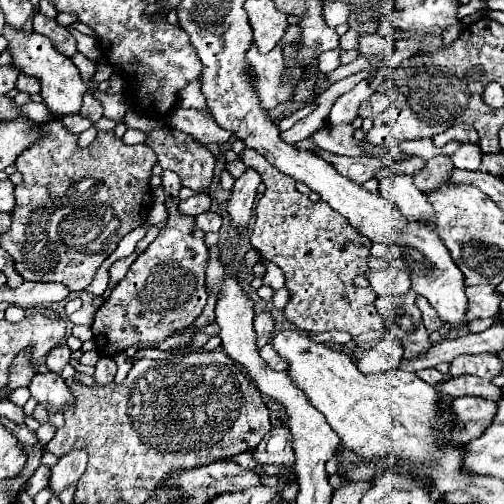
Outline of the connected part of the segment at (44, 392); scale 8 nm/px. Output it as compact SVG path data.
M52 371L36 373L28 389L32 397L36 397L38 403L46 403L50 411L62 411L66 405L70 405L70 391L64 379Z

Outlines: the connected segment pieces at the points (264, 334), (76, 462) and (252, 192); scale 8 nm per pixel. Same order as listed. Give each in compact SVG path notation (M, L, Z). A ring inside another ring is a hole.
M268 311L254 315L254 331L258 337L258 347L264 347L266 343L270 343L272 333L274 333L274 319Z
M72 449L70 453L66 453L58 465L52 467L52 477L50 477L50 489L54 491L54 495L60 495L64 491L66 485L76 483L82 473L86 471L86 463L88 463L88 451L86 449Z
M248 167L234 183L232 197L228 201L228 213L232 219L232 225L238 229L244 229L246 223L252 217L252 203L256 197L256 187L262 183L262 177L256 169Z

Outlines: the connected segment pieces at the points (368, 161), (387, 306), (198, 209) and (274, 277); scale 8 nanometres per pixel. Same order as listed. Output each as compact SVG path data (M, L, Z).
M315 149L315 153L329 163L332 163L342 175L348 175L348 179L354 179L356 183L364 183L364 181L372 179L374 173L380 167L388 165L386 161L374 159L374 157L347 157L336 155L322 149Z
M408 291L402 297L380 295L374 301L380 317L384 319L386 329L392 337L400 339L404 347L404 357L418 357L426 347L430 347L428 331L420 319L420 309L416 305L416 293Z
M198 193L198 195L194 195L194 197L190 197L190 199L184 199L184 201L180 201L180 211L182 213L190 213L190 215L200 215L200 213L206 213L208 209L210 209L210 195L208 193Z
M260 259L262 265L266 267L266 277L264 277L264 285L272 287L272 289L282 289L284 287L284 273L280 271L280 267L276 267L272 261L268 259Z

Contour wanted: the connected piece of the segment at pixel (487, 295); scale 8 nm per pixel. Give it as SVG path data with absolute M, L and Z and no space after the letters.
M474 285L466 287L468 297L468 311L466 311L466 323L472 319L486 319L500 311L500 295L494 295L494 287L490 285Z

